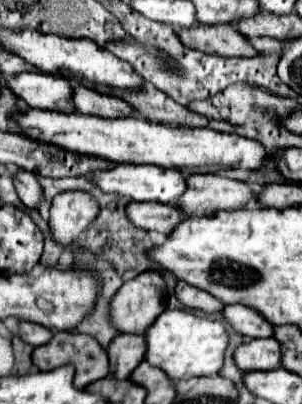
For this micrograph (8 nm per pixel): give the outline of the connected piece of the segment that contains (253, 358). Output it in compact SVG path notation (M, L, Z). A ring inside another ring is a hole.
M251 338L245 340L239 348L233 352L233 360L239 370L251 372L251 370L273 370L281 364L279 344L275 338Z

